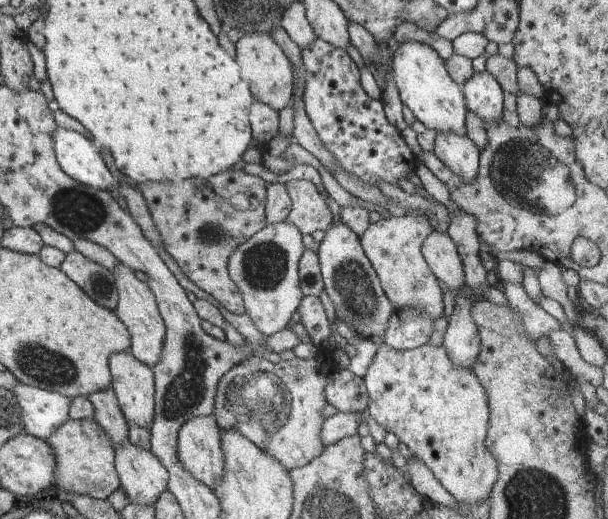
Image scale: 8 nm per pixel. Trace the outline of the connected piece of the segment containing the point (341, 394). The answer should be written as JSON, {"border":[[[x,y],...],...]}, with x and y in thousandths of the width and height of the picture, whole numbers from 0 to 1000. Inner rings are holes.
{"border":[[[572,709],[544,717],[536,742],[536,767],[558,794],[602,794],[609,775],[599,728]]]}

